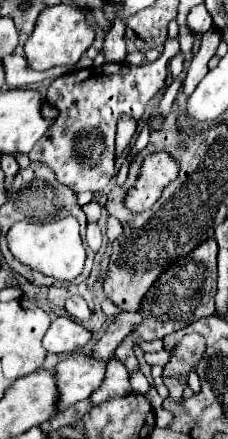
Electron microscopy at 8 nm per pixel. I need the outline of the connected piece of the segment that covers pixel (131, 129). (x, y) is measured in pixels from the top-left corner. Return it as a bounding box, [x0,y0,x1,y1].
[115,115,137,157]

